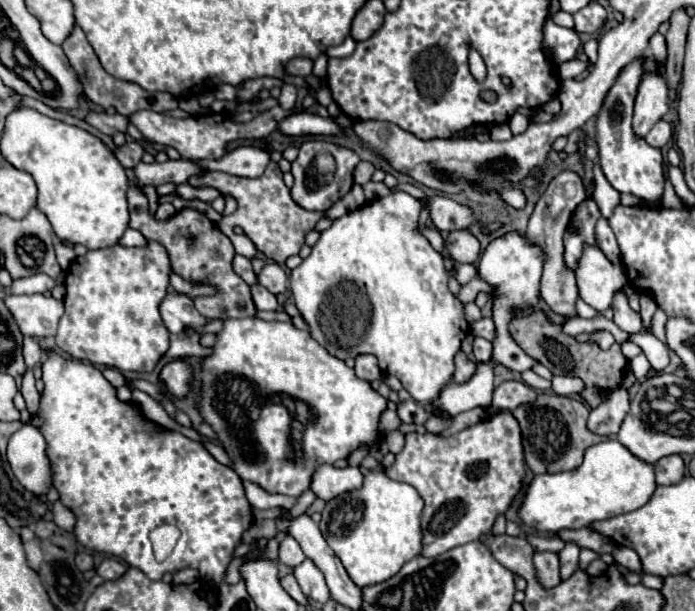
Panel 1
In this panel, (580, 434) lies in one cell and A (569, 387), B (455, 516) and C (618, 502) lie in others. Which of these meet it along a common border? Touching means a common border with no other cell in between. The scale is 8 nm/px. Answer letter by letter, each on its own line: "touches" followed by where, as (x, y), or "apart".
A: touches (563, 395)
B: touches (521, 436)
C: touches (575, 467)

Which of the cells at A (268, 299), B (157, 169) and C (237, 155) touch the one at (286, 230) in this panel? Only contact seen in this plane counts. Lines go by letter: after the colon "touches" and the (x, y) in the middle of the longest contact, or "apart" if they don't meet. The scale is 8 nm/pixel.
A: apart
B: touches (195, 173)
C: touches (239, 175)

